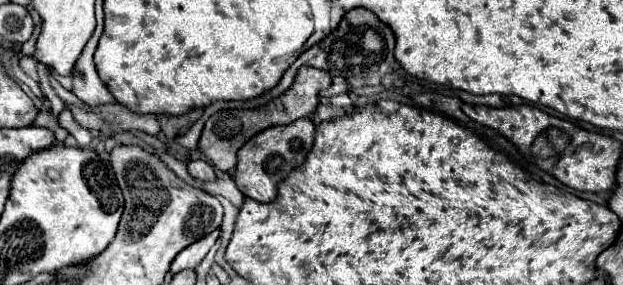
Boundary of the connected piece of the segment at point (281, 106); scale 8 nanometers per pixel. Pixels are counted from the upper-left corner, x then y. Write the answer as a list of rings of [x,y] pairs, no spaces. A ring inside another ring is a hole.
[[[301,67],[297,71],[297,77],[295,77],[291,89],[287,89],[287,93],[283,93],[275,101],[271,101],[259,109],[229,109],[229,111],[213,113],[205,123],[205,129],[203,129],[203,135],[199,141],[199,151],[203,155],[207,155],[209,161],[217,169],[231,171],[237,165],[237,151],[243,143],[247,143],[253,135],[257,135],[263,129],[269,129],[273,125],[293,123],[297,119],[303,119],[303,117],[309,117],[311,113],[315,113],[315,109],[319,105],[319,91],[327,89],[329,85],[331,85],[331,75],[327,71],[321,71],[315,67]]]

